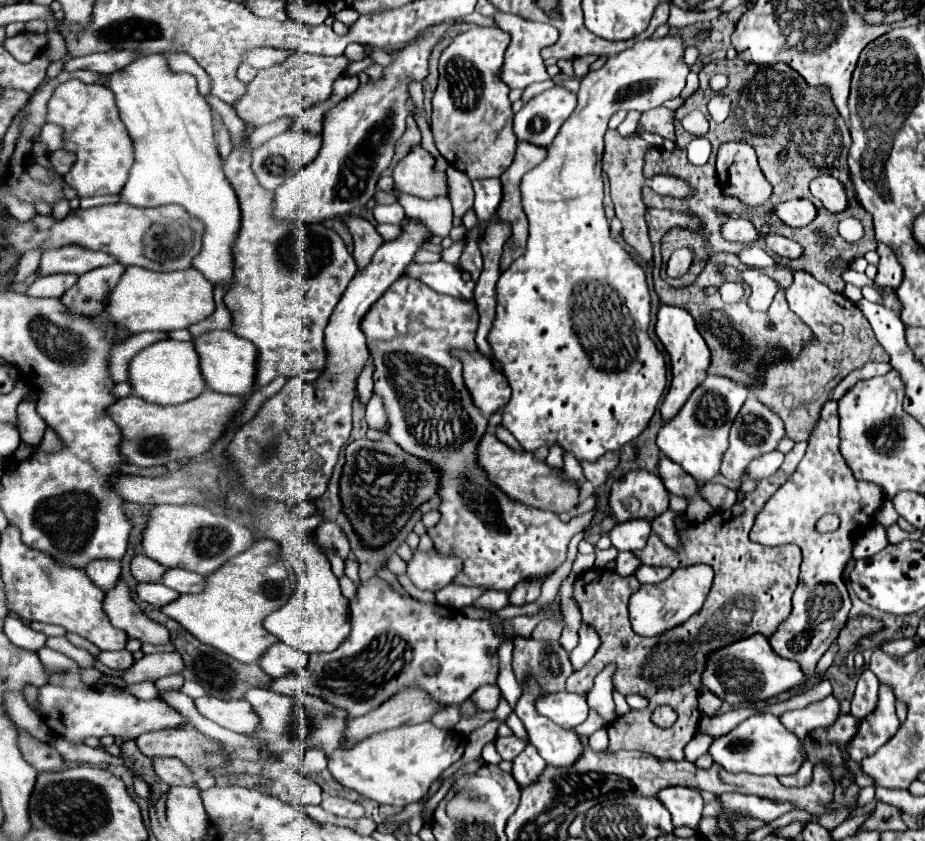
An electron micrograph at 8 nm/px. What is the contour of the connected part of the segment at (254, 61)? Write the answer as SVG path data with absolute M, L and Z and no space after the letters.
M255 48L251 52L247 52L245 62L251 64L253 68L271 68L275 64L285 62L289 56L289 52L285 50L277 50L277 48Z

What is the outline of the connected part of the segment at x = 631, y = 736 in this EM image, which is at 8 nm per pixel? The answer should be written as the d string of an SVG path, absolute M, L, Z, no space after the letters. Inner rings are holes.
M799 442L787 456L783 466L769 478L759 480L753 492L745 494L743 504L735 504L731 510L715 512L705 522L691 524L685 532L679 532L685 548L679 552L669 550L657 534L649 536L649 542L643 550L635 552L643 564L649 566L669 566L683 568L691 564L707 564L715 570L713 588L703 604L703 608L693 614L679 628L661 632L659 636L645 638L637 636L629 622L629 598L639 590L639 580L629 576L627 580L619 578L613 570L591 568L575 580L575 600L581 608L583 622L593 626L601 636L601 646L597 654L591 658L587 666L579 672L573 672L566 680L567 692L587 694L593 688L593 678L605 664L615 662L617 672L613 676L613 684L621 694L639 694L649 700L645 710L631 712L621 716L619 720L609 724L611 746L607 752L615 750L639 750L653 756L663 756L671 760L683 758L685 744L695 736L701 712L699 712L699 692L705 690L701 682L701 674L705 670L707 658L733 644L737 640L749 638L753 634L763 634L771 638L777 626L791 614L791 596L797 588L799 566L801 566L801 550L795 544L787 546L761 546L749 540L749 528L753 526L753 514L757 514L771 492L775 492L797 468L803 458L807 442ZM669 704L679 714L677 722L671 728L659 728L651 722L651 714L657 706Z

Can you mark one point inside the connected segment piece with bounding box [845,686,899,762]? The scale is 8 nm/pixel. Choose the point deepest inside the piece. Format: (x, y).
(875, 730)

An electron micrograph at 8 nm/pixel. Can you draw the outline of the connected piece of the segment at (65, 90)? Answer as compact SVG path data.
M69 80L61 84L47 102L45 122L63 128L63 148L77 156L75 164L63 176L63 180L77 190L79 198L119 194L123 190L129 168L133 164L133 144L125 124L119 118L111 90L99 84Z

